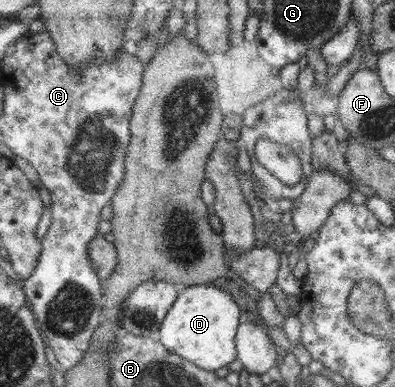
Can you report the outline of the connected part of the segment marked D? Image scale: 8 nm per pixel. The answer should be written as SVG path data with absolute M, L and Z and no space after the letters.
M223 284L192 285L177 293L172 307L164 314L159 341L170 353L176 353L206 371L214 371L236 358L234 334L240 316L237 304L225 292Z

